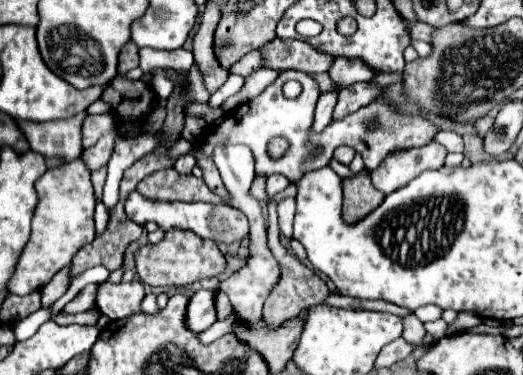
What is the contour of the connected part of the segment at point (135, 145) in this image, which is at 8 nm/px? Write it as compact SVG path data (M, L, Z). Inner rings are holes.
M140 134L134 140L120 138L114 142L114 152L108 162L108 178L104 184L104 204L106 208L112 208L118 202L118 184L122 180L122 172L130 168L136 160L146 156L150 150L154 152L156 146L162 146L162 140L158 134Z

